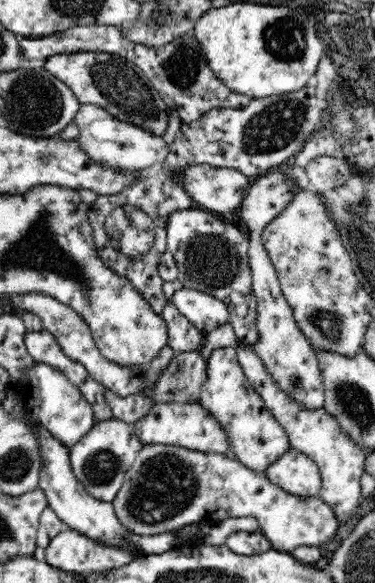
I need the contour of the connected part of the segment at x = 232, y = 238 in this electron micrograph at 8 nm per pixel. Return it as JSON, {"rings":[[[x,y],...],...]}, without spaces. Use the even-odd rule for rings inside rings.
{"rings":[[[200,208],[174,210],[166,220],[167,252],[175,259],[181,287],[205,292],[222,300],[230,312],[230,324],[242,344],[255,345],[259,341],[256,327],[258,306],[249,268],[249,240],[233,222],[225,222]]]}

